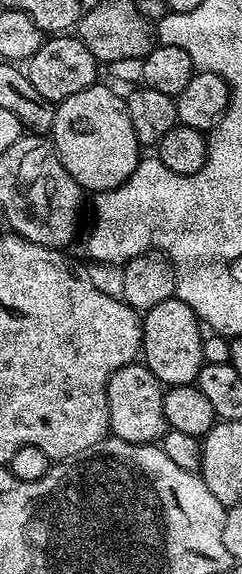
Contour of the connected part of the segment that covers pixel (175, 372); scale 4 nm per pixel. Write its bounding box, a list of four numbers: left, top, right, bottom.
[142,299,205,387]

